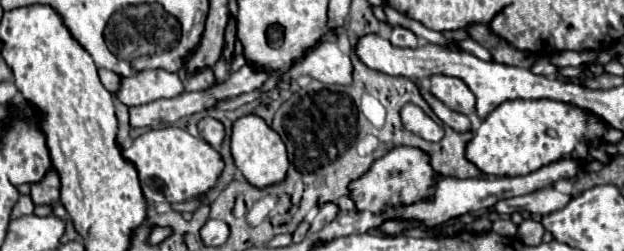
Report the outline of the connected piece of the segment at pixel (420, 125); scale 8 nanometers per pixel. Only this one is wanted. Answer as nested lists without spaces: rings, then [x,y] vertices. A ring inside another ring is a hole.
[[[407,104],[401,110],[401,122],[405,130],[421,136],[429,142],[439,142],[443,138],[443,126],[439,126],[433,118],[429,118],[417,104]]]

